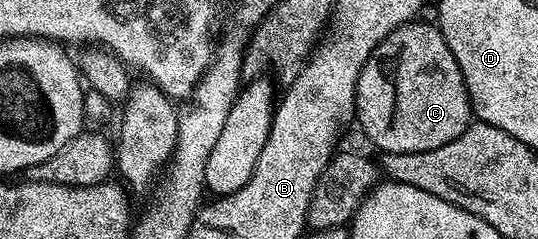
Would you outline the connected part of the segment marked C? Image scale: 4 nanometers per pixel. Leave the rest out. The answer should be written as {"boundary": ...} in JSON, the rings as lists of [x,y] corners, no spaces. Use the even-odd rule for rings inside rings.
{"boundary":[[[422,22],[402,24],[377,45],[371,57],[364,62],[357,78],[354,119],[357,124],[359,120],[364,134],[379,147],[380,153],[409,154],[437,150],[437,146],[453,142],[453,138],[457,138],[467,129],[473,120],[471,99],[457,58],[453,58],[453,50],[449,50],[436,25]]]}

